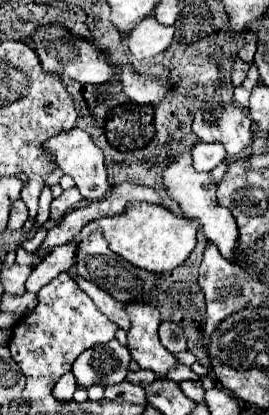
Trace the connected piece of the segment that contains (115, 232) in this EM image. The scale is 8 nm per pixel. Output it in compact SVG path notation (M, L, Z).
M130 202L128 208L120 216L100 218L100 220L90 222L84 228L86 234L96 232L96 230L100 230L104 234L110 250L116 252L118 256L122 256L124 260L128 260L130 264L134 264L138 268L162 274L162 272L174 270L188 258L188 254L196 246L198 224L192 218L176 216L174 212L170 212L168 208L164 208L160 204Z

